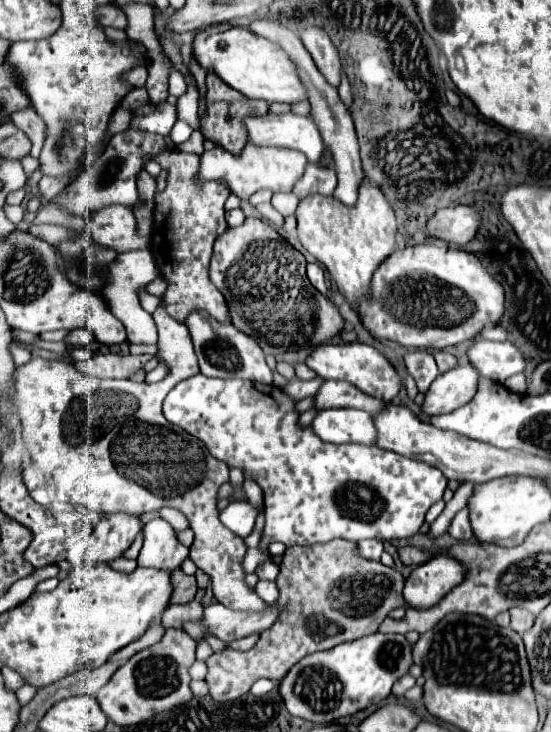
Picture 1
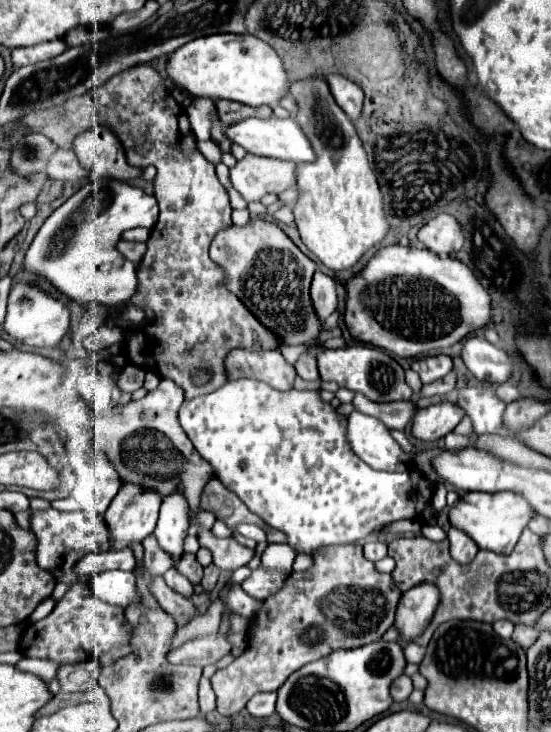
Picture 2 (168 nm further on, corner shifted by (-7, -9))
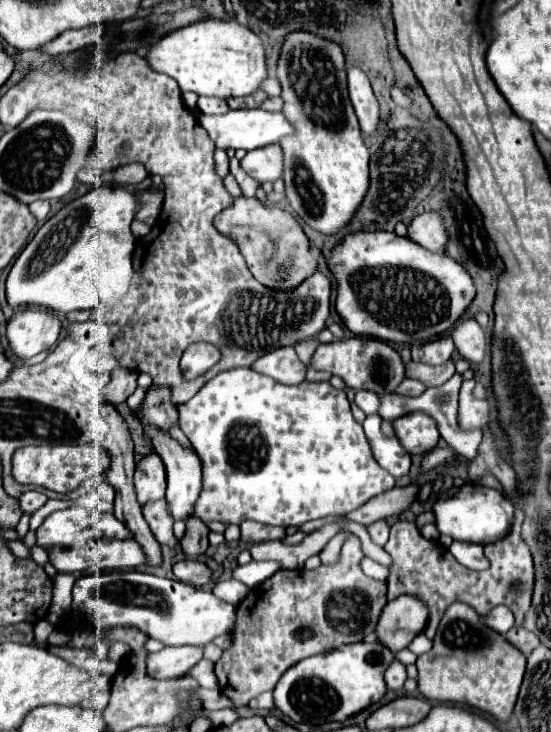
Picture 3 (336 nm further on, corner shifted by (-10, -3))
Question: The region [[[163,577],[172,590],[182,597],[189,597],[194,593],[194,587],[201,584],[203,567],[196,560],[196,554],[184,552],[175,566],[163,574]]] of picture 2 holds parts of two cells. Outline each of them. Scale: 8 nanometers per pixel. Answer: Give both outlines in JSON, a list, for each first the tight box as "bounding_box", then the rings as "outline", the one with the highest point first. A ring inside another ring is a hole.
[{"bounding_box":[173,552,203,586],"outline":[[[188,552],[182,553],[173,568],[176,568],[180,574],[186,576],[192,582],[192,585],[198,586],[201,584],[203,567],[196,560],[196,554],[190,554]]]},{"bounding_box":[163,568,194,597],"outline":[[[170,568],[166,574],[163,574],[167,586],[181,594],[182,597],[189,597],[194,593],[194,585],[192,582],[180,574],[176,568]]]}]

